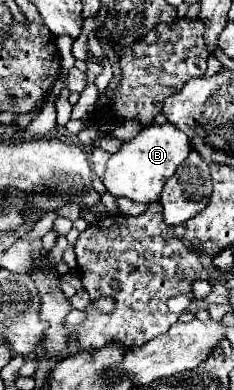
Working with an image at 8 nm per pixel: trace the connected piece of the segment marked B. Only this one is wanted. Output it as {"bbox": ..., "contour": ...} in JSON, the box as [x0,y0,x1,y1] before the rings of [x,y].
{"bbox":[104,123,190,203],"contour":[[[172,123],[152,125],[142,129],[132,141],[124,143],[118,153],[114,153],[108,161],[104,185],[106,191],[114,197],[128,197],[138,203],[152,203],[160,199],[164,183],[174,175],[174,171],[184,163],[190,153],[190,141],[184,131],[174,127]]]}

